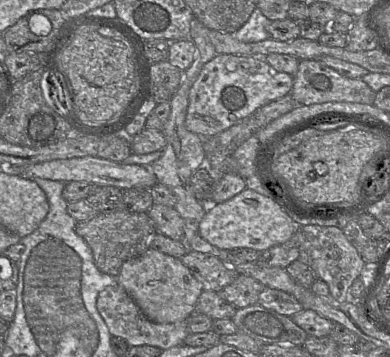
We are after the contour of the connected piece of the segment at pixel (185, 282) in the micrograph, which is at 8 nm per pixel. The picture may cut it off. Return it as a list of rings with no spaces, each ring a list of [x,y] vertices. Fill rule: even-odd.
[[[152,248],[125,262],[116,277],[116,282],[150,321],[159,324],[187,321],[196,312],[196,305],[203,291],[200,282],[180,259]]]

